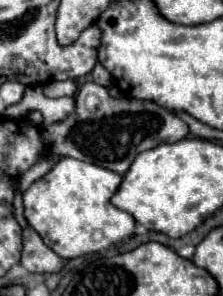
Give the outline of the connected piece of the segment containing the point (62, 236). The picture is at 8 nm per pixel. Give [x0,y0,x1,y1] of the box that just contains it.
[22,156,134,260]

